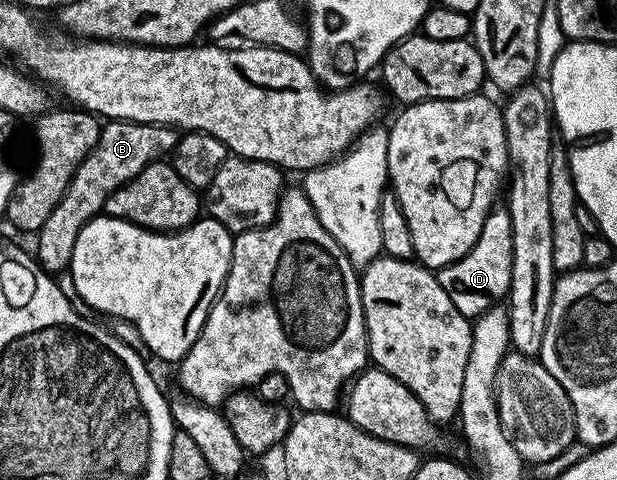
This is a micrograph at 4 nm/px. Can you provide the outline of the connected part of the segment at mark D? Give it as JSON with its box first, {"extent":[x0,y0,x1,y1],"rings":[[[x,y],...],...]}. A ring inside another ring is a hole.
{"extent":[437,206,512,317],"rings":[[[495,206],[484,221],[484,229],[480,229],[476,245],[472,245],[472,249],[468,249],[468,253],[455,263],[441,268],[437,277],[444,293],[452,297],[452,305],[456,305],[456,309],[467,317],[480,316],[509,296],[512,281],[512,221],[505,206]]]}

